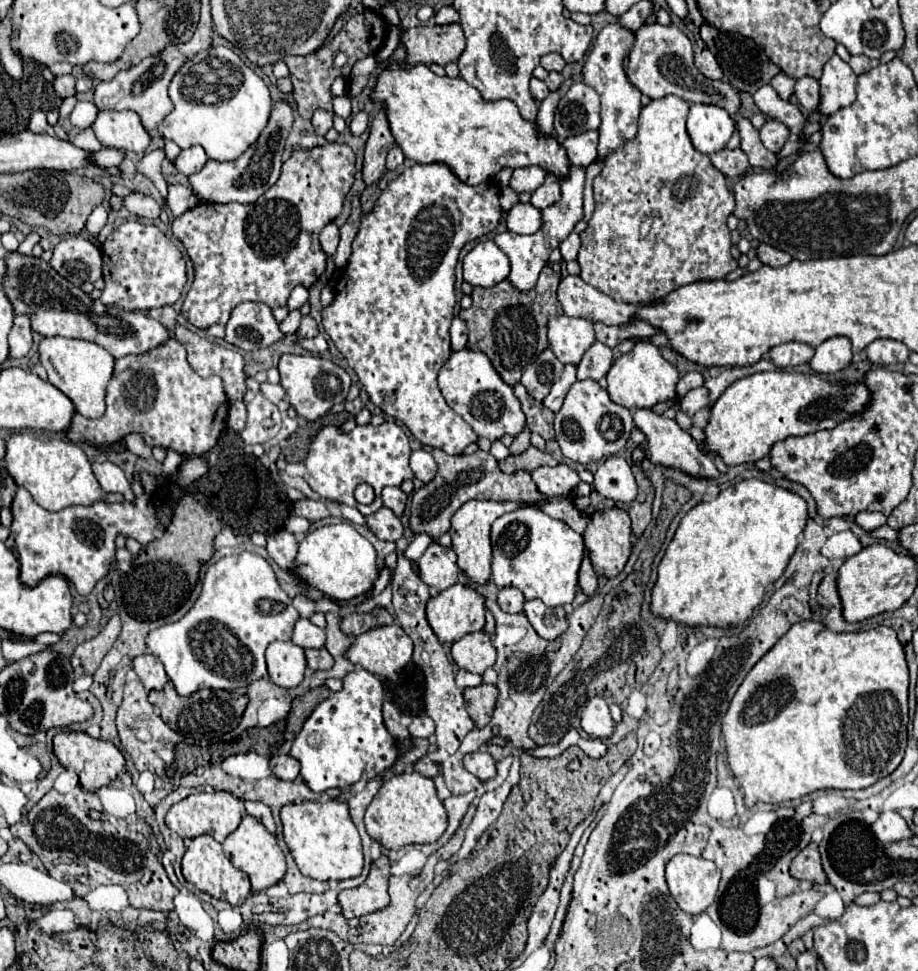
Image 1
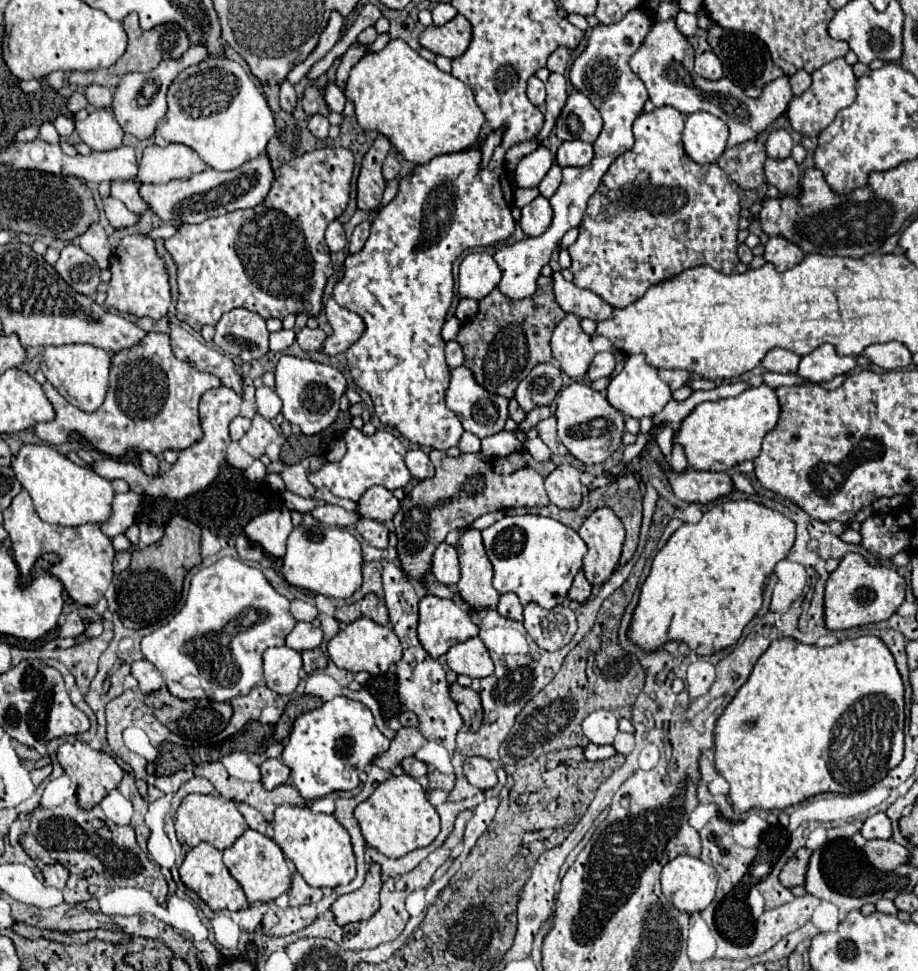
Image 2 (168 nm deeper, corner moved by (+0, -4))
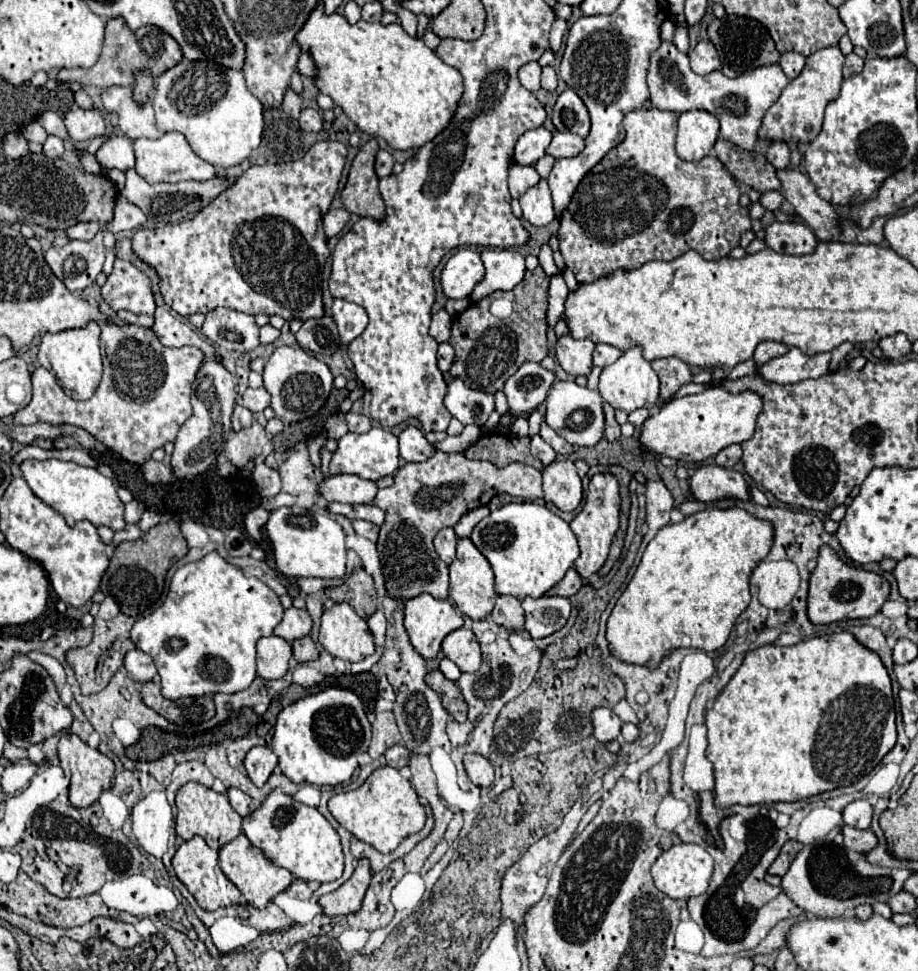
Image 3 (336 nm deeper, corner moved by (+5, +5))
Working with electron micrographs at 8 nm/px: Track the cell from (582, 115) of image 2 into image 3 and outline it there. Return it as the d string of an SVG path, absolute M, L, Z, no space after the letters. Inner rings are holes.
M565 89L553 107L553 125L557 131L571 131L581 137L589 133L589 111L573 89Z

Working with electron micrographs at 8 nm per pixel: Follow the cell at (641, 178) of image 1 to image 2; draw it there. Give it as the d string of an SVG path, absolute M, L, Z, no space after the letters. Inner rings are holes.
M670 106L642 112L636 118L632 126L636 138L632 150L616 158L604 174L598 190L588 200L588 208L578 226L578 240L568 248L574 284L598 294L610 306L624 308L644 296L652 284L694 266L708 264L722 274L732 274L738 264L738 192L718 164L696 164L684 154L682 130L684 116Z

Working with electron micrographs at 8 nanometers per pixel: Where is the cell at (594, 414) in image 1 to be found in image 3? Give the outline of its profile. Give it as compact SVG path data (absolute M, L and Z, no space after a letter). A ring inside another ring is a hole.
M555 381L547 397L547 425L561 435L571 445L593 447L603 439L605 431L605 415L603 415L603 399L599 391L591 391L587 387L579 387L575 381Z

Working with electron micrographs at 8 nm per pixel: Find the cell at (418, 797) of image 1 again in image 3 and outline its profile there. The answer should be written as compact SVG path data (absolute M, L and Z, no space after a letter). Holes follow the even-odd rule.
M389 765L375 769L359 789L333 795L329 799L329 811L349 833L373 845L381 853L397 849L405 837L421 831L427 821L425 807L421 805L411 781Z

